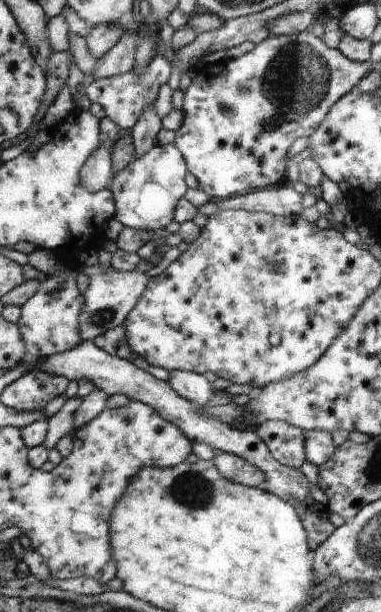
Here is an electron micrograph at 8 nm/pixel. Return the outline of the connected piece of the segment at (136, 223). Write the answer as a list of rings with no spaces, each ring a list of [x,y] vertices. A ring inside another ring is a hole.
[[[107,117],[101,120],[100,144],[81,170],[81,184],[94,193],[109,189],[115,201],[115,219],[124,227],[146,232],[166,229],[166,226],[173,222],[178,200],[185,197],[189,191],[185,184],[186,174],[189,172],[188,162],[173,143],[156,144],[146,155],[131,161],[124,170],[114,172],[111,154],[122,134],[122,130],[112,120]]]

